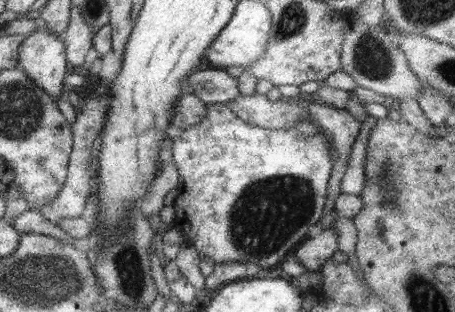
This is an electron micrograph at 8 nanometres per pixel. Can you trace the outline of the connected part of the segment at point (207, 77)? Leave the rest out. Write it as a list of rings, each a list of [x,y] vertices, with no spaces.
[[[224,68],[198,69],[186,78],[190,92],[205,105],[228,104],[228,101],[240,94],[236,79],[226,73]]]

